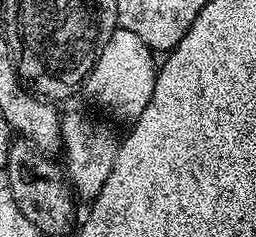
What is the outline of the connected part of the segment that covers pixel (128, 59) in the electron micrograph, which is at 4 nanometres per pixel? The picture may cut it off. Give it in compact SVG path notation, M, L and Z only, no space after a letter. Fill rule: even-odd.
M116 27L109 42L98 56L93 70L83 83L83 91L89 101L93 102L109 117L129 124L134 122L149 104L156 82L157 60L145 42L131 30Z

